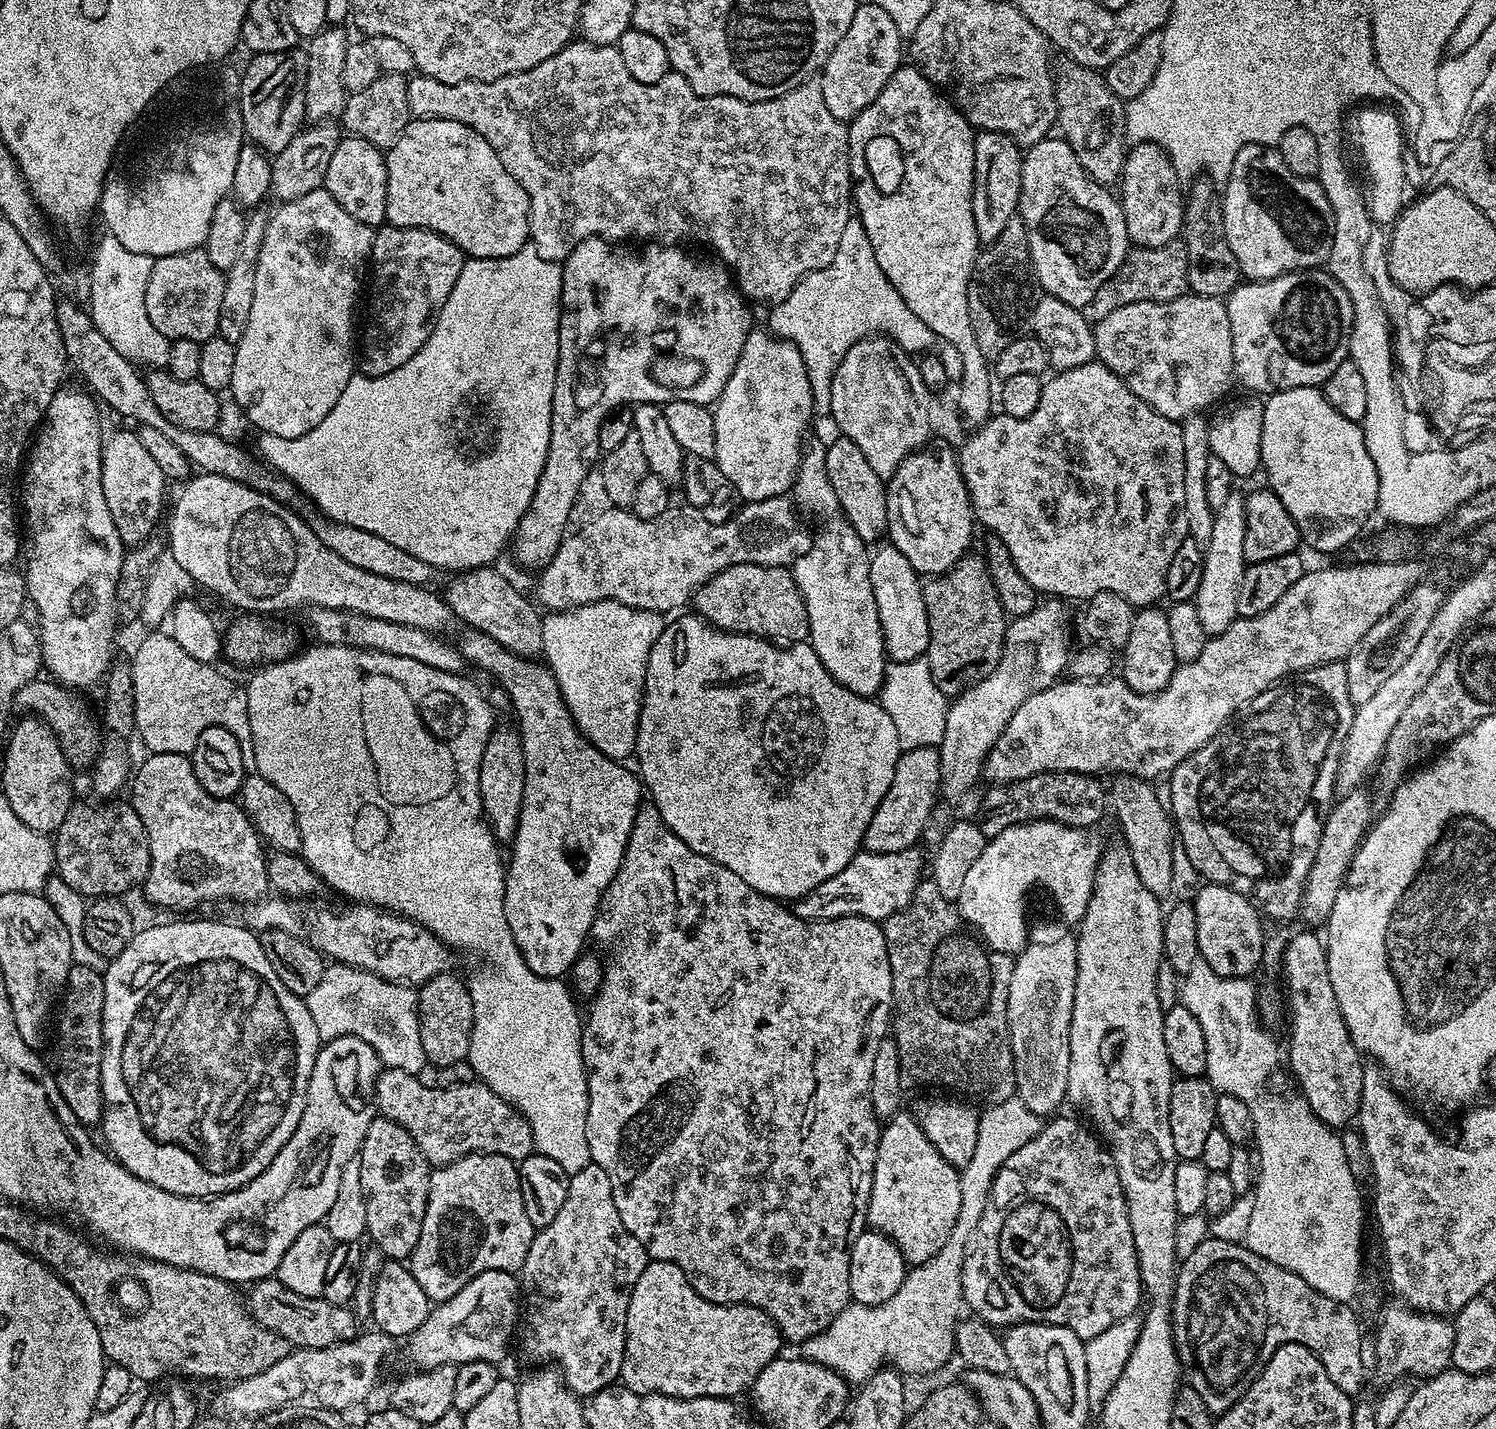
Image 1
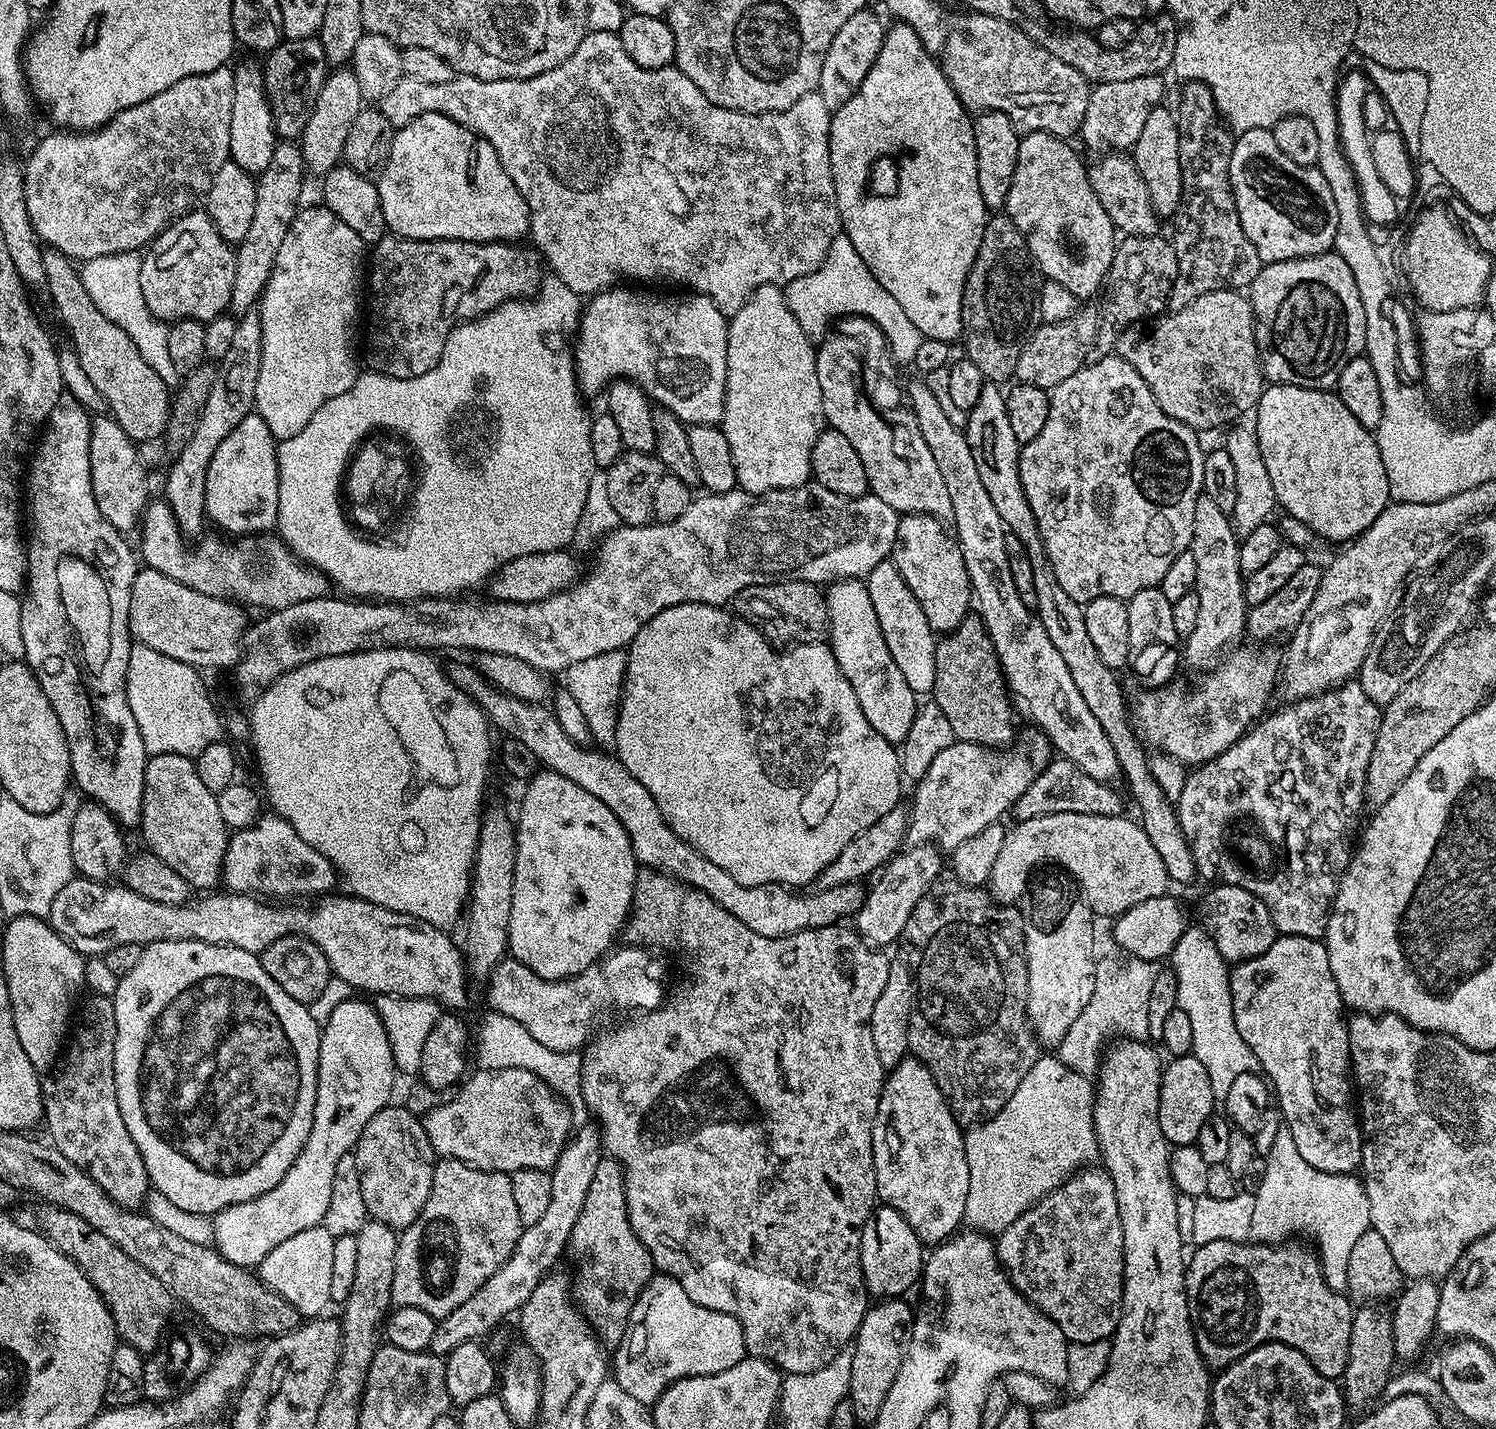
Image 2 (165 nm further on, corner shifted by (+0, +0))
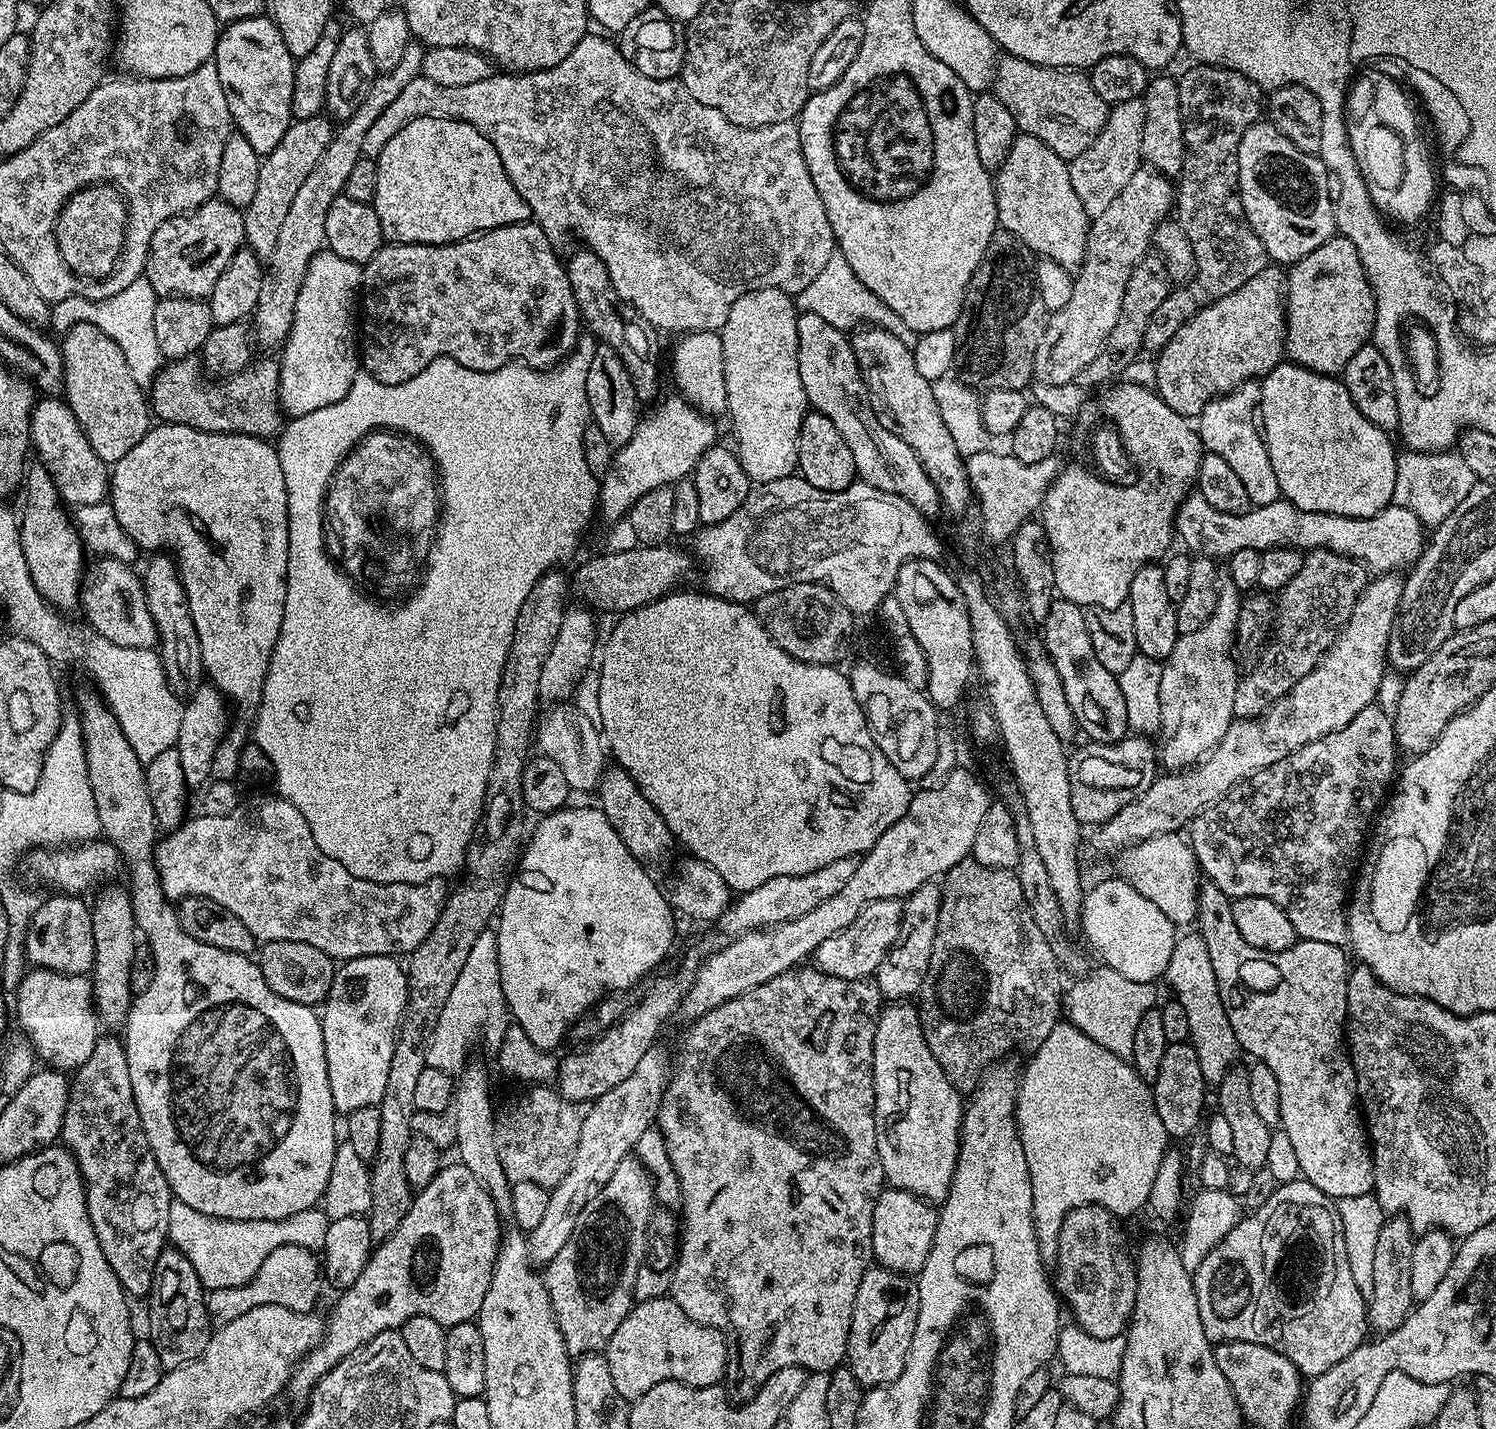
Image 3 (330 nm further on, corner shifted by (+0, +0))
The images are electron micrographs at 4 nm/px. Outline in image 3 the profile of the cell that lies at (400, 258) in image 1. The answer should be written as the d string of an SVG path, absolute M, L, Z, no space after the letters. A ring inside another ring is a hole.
M535 222L523 224L511 224L501 228L491 228L488 232L481 232L469 236L467 240L456 240L453 244L397 244L395 242L385 243L370 258L362 268L362 368L369 376L373 376L383 384L401 384L410 382L430 362L434 362L440 356L448 356L456 360L462 366L479 372L493 372L504 364L511 364L516 361L523 361L530 368L541 370L551 369L559 365L565 356L569 356L576 347L582 335L582 321L580 311L574 302L574 294L570 290L570 278L568 269L556 257L557 249L552 240L540 229Z

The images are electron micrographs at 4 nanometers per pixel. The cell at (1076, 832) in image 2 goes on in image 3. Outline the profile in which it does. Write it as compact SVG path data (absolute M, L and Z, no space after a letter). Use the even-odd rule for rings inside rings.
M1180 832L1158 834L1140 844L1133 844L1119 853L1119 879L1125 880L1142 898L1150 898L1166 918L1177 926L1191 925L1196 918L1196 893L1200 890L1202 873L1191 843Z

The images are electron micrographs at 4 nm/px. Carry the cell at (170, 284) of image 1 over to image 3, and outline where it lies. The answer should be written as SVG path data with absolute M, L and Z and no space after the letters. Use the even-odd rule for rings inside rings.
M213 198L193 212L170 217L162 222L162 226L158 226L158 230L154 230L143 276L150 282L157 297L207 298L214 290L218 278L222 278L222 270L230 266L230 258L234 258L243 244L243 211L230 206L230 202Z

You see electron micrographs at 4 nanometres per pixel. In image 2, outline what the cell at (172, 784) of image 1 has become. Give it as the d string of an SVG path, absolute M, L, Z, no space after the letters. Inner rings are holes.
M177 752L174 754L158 754L157 756L148 756L146 762L148 762L148 765L143 765L142 768L142 787L139 789L138 792L138 828L141 828L142 831L144 831L144 840L146 843L148 843L147 851L151 853L151 855L157 856L158 858L162 858L162 862L166 862L166 866L170 866L170 870L178 870L178 874L182 874L182 878L186 878L186 882L190 885L192 885L193 889L196 890L212 890L217 887L221 883L222 880L222 873L224 871L224 855L226 854L226 850L228 849L228 841L230 839L230 829L228 827L228 823L222 818L222 813L218 811L218 802L216 801L217 793L211 792L210 789L208 789L208 782L207 779L202 775L201 769L200 772L198 769L195 768L193 761L189 759L187 756L180 756Z

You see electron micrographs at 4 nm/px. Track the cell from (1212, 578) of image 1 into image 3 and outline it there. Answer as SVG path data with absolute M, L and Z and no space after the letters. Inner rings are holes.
M1249 382L1238 386L1234 391L1211 400L1202 409L1198 417L1198 435L1203 451L1213 452L1224 459L1234 469L1234 474L1238 474L1252 505L1261 508L1281 499L1281 494L1278 477L1274 475L1274 466L1270 466L1270 454L1258 427L1259 406L1259 383Z

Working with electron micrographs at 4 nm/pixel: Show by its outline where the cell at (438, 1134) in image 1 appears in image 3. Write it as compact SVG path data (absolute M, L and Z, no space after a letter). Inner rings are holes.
M532 1086L529 1092L521 1094L517 1100L512 1100L504 1109L494 1116L496 1126L496 1141L498 1142L498 1158L502 1160L502 1170L512 1184L518 1182L538 1182L538 1186L549 1190L555 1188L558 1182L570 1170L570 1162L574 1162L574 1150L578 1150L578 1134L582 1134L582 1122L585 1109L577 1101L565 1100L559 1091L552 1086Z

